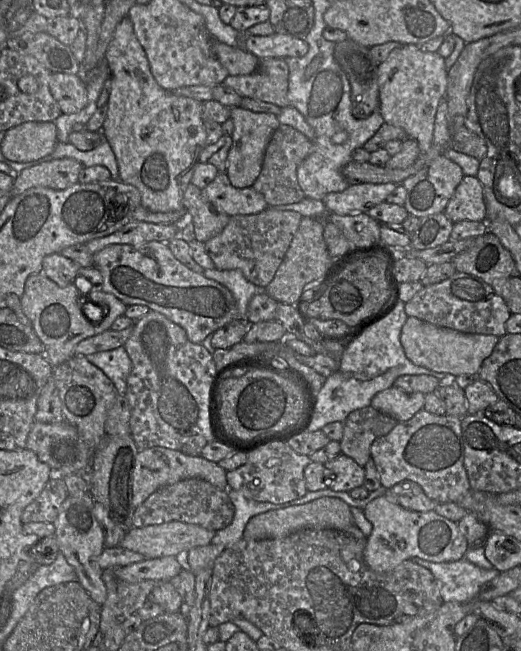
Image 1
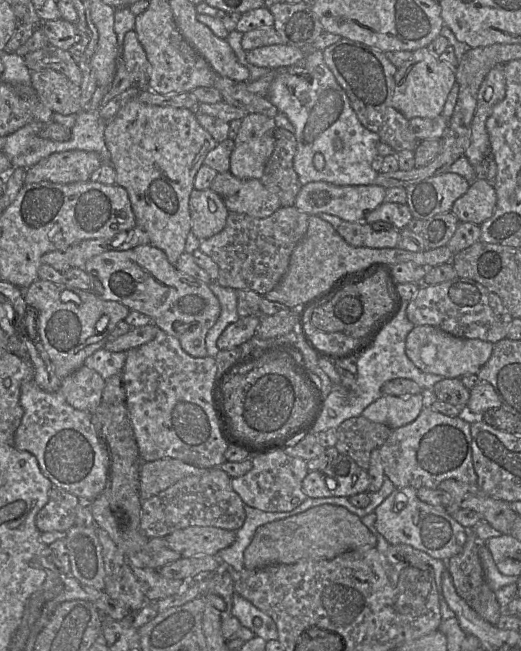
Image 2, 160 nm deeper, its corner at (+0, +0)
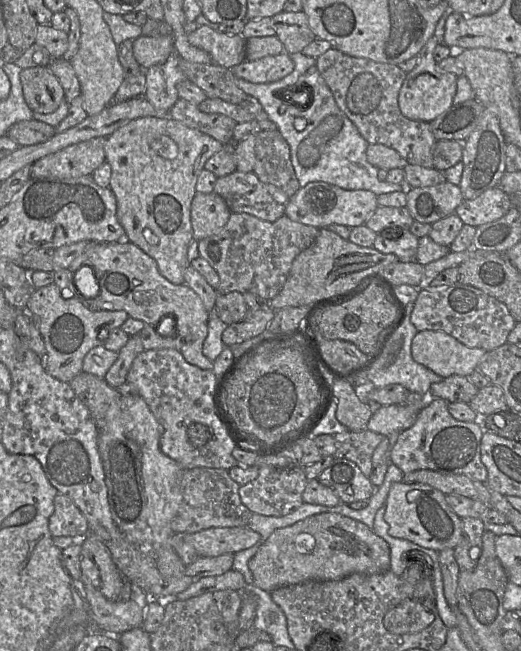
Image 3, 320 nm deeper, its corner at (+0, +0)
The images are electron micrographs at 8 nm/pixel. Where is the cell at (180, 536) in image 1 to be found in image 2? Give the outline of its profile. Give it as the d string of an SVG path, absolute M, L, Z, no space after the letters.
M189 526L164 537L168 547L181 558L216 556L236 539L235 531L217 527Z

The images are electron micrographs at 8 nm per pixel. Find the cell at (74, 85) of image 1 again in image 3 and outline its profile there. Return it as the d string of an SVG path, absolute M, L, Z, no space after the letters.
M48 66L22 69L20 81L24 99L34 113L53 113L66 100L59 79Z

